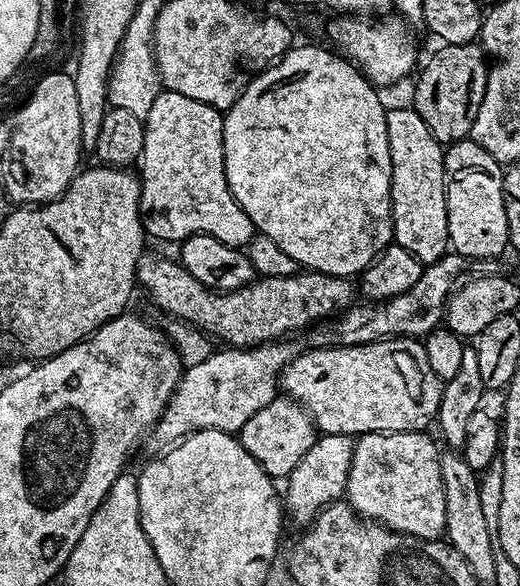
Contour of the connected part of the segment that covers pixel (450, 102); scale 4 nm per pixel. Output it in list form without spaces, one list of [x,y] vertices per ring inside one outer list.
[[[442,44],[437,48],[441,49],[434,51],[433,58],[425,65],[425,70],[423,70],[423,65],[420,72],[416,74],[416,77],[418,76],[417,86],[413,89],[411,108],[419,115],[419,119],[423,119],[423,123],[427,123],[427,127],[431,127],[431,135],[435,135],[437,142],[443,147],[448,147],[454,145],[457,141],[464,141],[469,137],[471,127],[475,123],[475,115],[479,115],[479,103],[483,103],[483,91],[487,91],[489,66],[485,51],[480,44]]]

